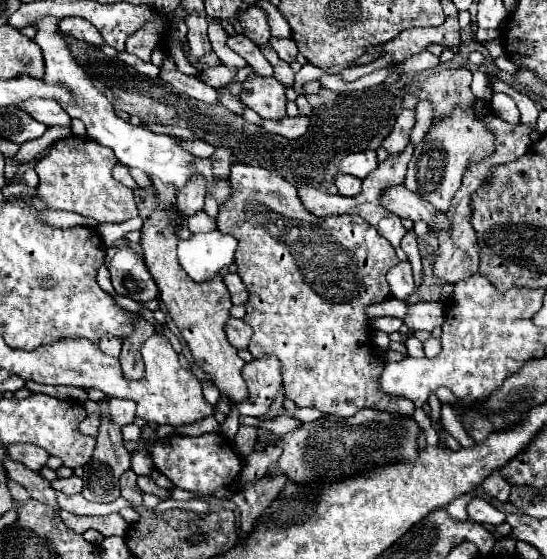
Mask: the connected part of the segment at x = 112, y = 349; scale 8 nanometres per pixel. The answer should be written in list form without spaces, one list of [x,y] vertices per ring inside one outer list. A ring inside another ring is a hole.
[[[104,337],[104,341],[100,341],[98,347],[102,349],[102,353],[106,353],[110,357],[118,357],[120,355],[120,349],[122,349],[122,343],[116,341],[114,337]]]

